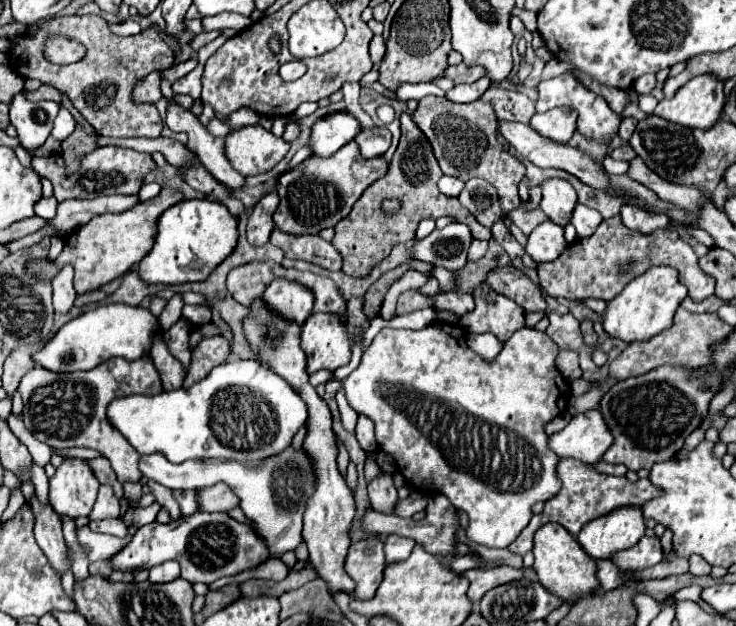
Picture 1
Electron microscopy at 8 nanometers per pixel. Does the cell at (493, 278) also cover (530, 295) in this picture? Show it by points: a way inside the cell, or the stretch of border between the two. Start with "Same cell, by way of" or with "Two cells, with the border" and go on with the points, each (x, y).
Same cell, by way of (510, 292), (530, 293)

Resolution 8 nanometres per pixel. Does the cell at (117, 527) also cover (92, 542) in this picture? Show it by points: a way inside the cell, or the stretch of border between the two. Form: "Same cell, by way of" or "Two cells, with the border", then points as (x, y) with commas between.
Two cells, with the border (88, 526), (92, 531), (95, 531), (96, 533), (115, 535), (116, 537), (121, 538), (128, 536)

